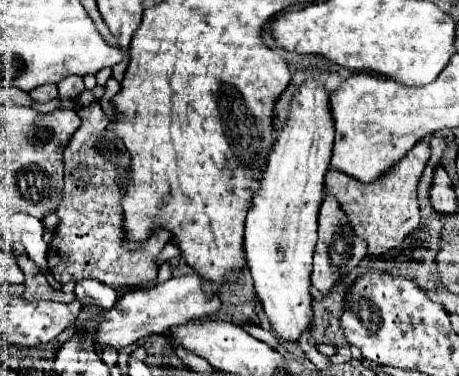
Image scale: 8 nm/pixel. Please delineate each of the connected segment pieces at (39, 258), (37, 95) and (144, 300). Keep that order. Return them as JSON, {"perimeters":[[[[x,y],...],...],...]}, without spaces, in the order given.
{"perimeters":[[[[27,213],[11,215],[11,241],[25,245],[25,253],[41,271],[47,271],[47,247],[43,241],[43,223]]],[[[51,83],[51,85],[41,85],[41,87],[33,89],[29,95],[31,95],[31,99],[37,101],[37,103],[47,103],[47,101],[59,97],[59,93],[57,93],[57,85],[53,85],[53,83]]],[[[193,273],[185,277],[173,277],[149,289],[129,291],[105,313],[103,319],[99,319],[97,327],[93,329],[93,349],[99,351],[105,347],[111,347],[115,351],[121,351],[133,345],[135,341],[139,341],[141,337],[147,337],[151,333],[165,333],[171,327],[215,313],[221,307],[223,307],[221,297],[213,297],[213,301],[209,301],[209,297],[205,297],[201,289],[201,277]]]]}

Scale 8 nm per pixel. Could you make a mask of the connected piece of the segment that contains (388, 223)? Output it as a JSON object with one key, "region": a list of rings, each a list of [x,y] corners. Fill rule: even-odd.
{"region":[[[419,141],[393,169],[389,169],[379,181],[369,185],[353,181],[353,177],[329,169],[325,175],[325,193],[335,195],[337,203],[349,217],[349,225],[357,237],[367,243],[367,255],[383,255],[403,243],[403,239],[419,225],[419,203],[417,203],[417,181],[429,161],[429,143]]]}

